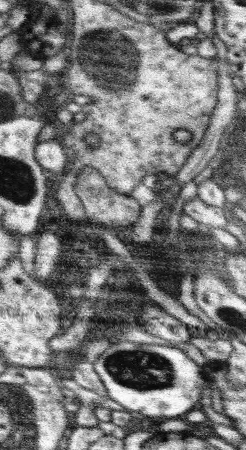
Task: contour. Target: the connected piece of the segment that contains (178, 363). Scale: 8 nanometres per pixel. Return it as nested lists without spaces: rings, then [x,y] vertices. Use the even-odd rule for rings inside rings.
[[[113,341],[113,344],[93,362],[93,366],[106,388],[108,398],[120,404],[123,409],[128,409],[128,412],[137,412],[145,417],[166,417],[166,419],[185,417],[192,409],[197,409],[202,387],[208,384],[202,366],[198,366],[187,357],[184,351],[164,345]]]

